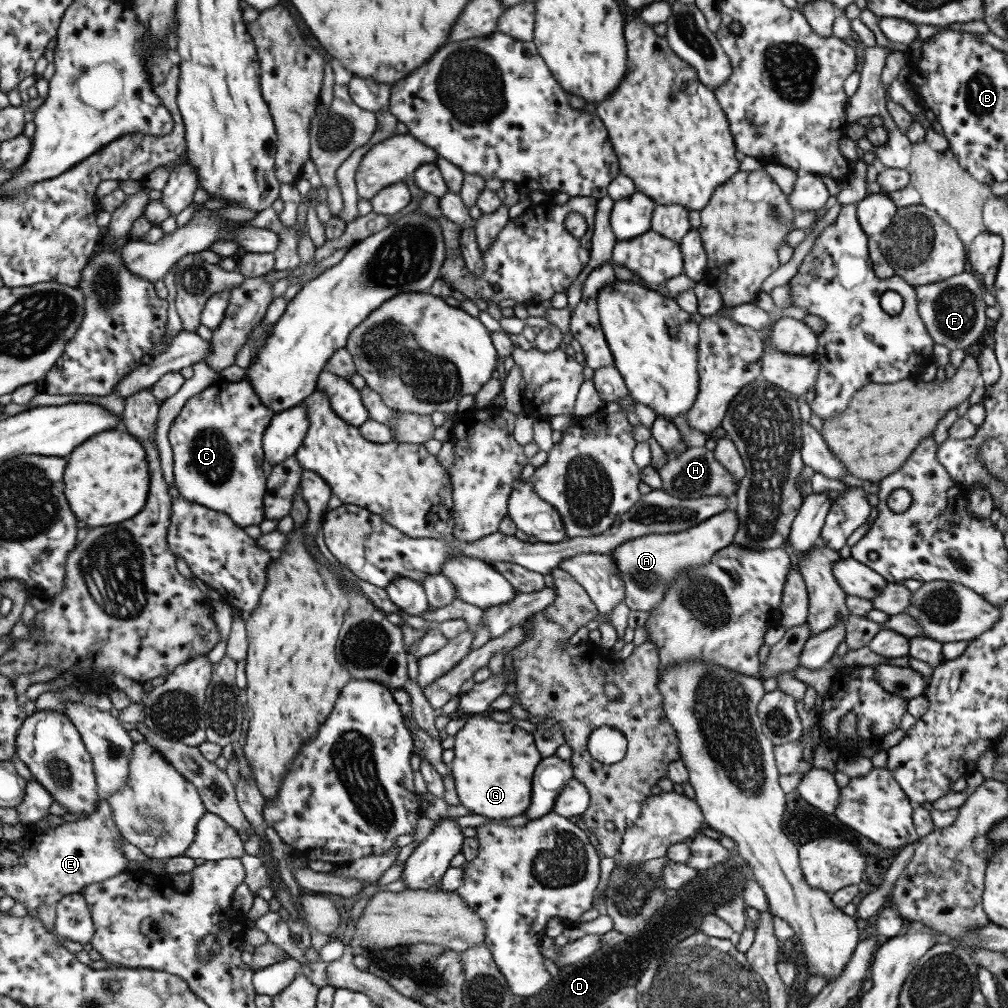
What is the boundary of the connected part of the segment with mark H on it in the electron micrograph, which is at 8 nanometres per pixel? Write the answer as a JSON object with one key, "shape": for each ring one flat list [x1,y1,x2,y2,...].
{"shape":[[689,447,678,456,669,458,659,471,663,488,668,494,682,500,699,499,706,496,730,496,737,491,737,482,716,460,714,451,704,447]]}

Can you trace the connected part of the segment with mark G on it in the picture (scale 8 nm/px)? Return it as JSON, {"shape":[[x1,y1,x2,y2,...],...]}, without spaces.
{"shape":[[486,713,469,716,454,737,454,760,449,769,460,804,474,815,494,820,524,815,532,798,532,774,543,759,532,734,511,722,495,722]]}

